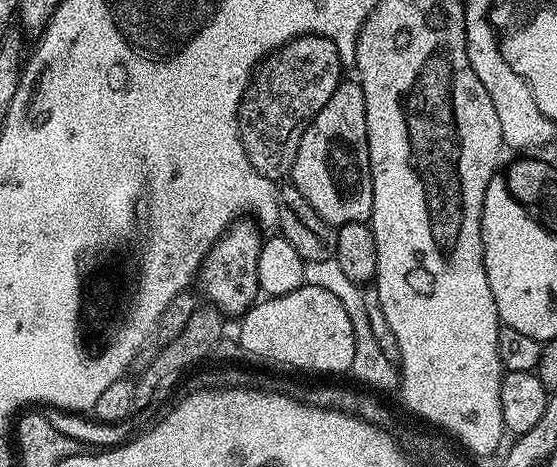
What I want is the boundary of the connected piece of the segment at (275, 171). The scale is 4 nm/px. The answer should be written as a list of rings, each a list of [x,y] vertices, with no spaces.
[[[317,34],[293,38],[279,48],[275,57],[270,74],[257,73],[244,91],[240,102],[240,139],[257,172],[279,180],[291,175],[302,132],[306,132],[308,123],[340,86],[342,63],[332,41]]]

